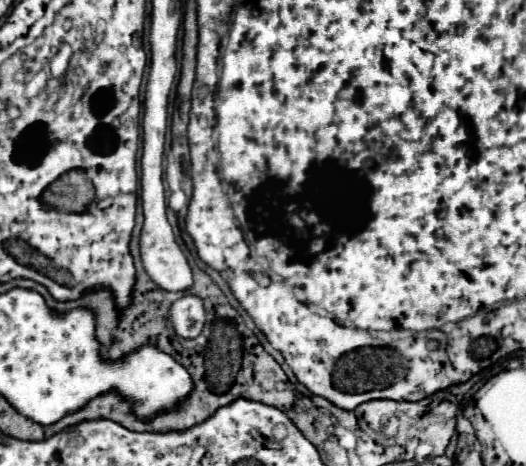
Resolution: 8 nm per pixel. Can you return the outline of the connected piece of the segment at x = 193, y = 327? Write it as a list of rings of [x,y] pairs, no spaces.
[[[184,296],[172,304],[170,320],[178,336],[196,338],[206,322],[202,300],[196,296]]]

